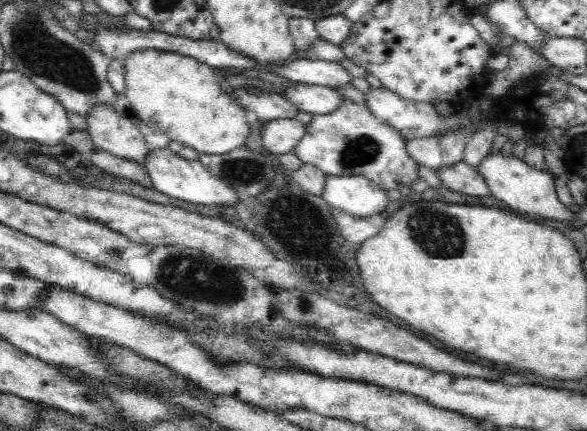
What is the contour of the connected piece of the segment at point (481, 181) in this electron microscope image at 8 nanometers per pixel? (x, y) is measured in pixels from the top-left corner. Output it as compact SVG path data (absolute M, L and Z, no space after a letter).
M465 161L455 165L445 165L437 169L437 175L441 179L441 185L451 191L473 195L473 197L491 195L489 185L485 183L485 177L481 177L481 173L475 167L467 165Z

